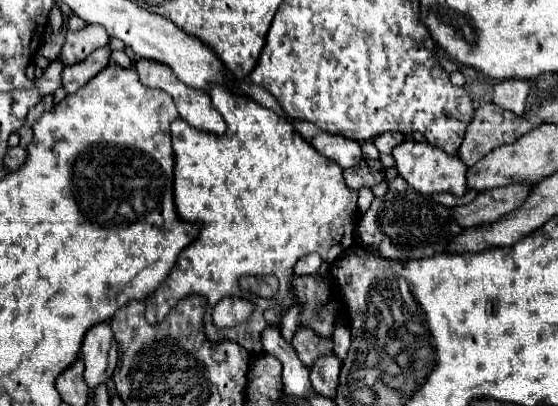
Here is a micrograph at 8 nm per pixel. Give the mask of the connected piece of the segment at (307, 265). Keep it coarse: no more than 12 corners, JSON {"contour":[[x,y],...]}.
{"contour":[[307,254],[295,264],[295,274],[315,274],[323,260]]}

